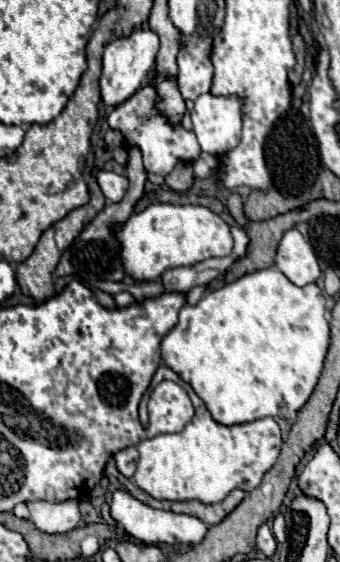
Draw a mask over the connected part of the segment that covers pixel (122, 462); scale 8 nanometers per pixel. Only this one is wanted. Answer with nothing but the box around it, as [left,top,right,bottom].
[114,447,138,477]

